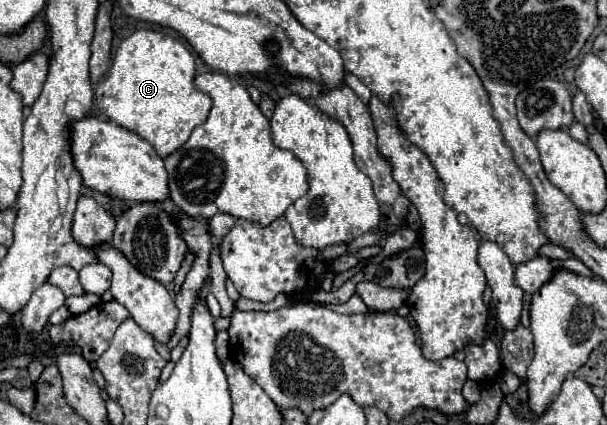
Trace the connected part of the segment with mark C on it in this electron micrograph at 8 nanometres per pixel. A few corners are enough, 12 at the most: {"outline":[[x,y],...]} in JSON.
{"outline":[[139,29],[95,103],[161,157],[213,105],[179,39]]}

